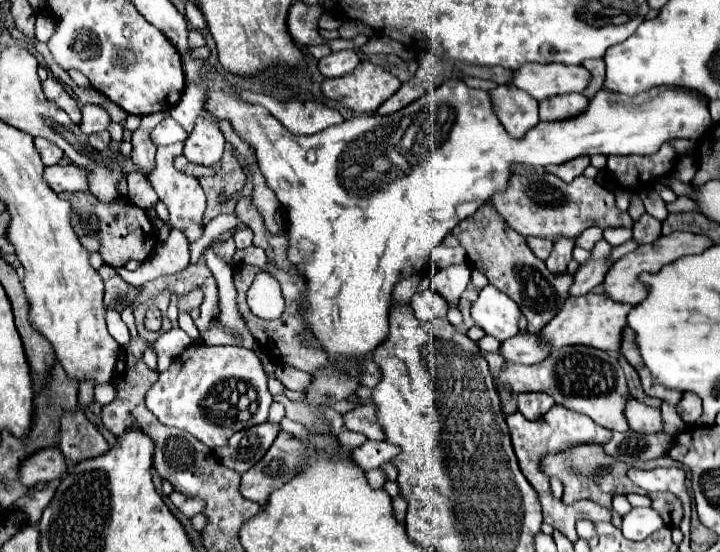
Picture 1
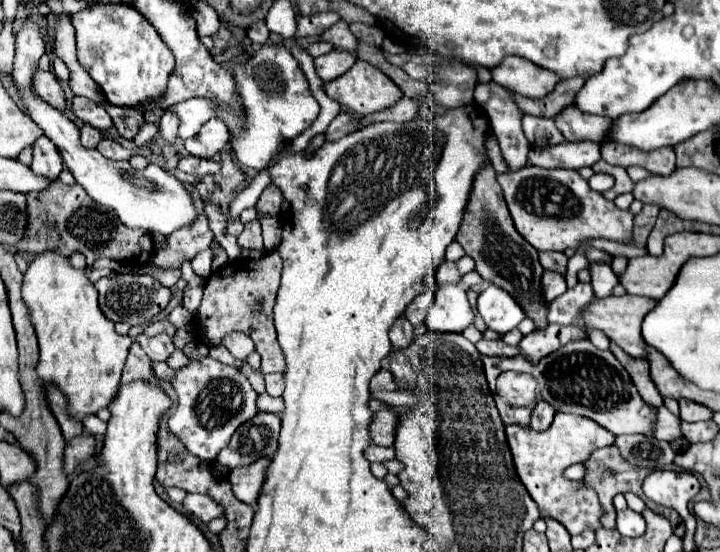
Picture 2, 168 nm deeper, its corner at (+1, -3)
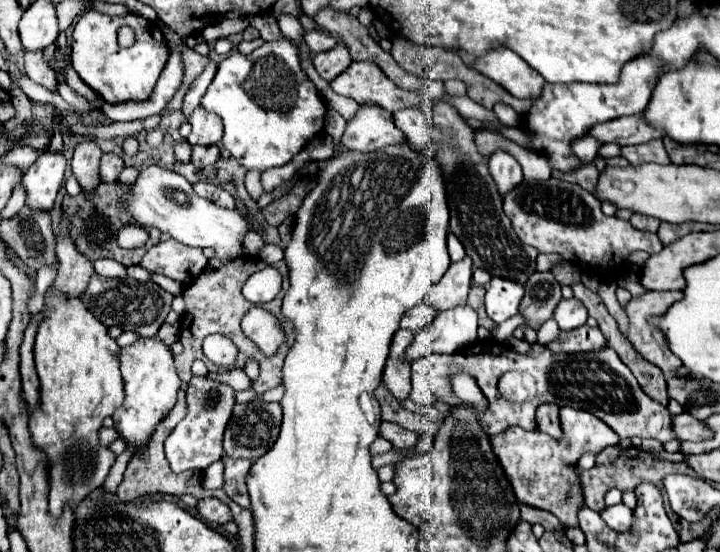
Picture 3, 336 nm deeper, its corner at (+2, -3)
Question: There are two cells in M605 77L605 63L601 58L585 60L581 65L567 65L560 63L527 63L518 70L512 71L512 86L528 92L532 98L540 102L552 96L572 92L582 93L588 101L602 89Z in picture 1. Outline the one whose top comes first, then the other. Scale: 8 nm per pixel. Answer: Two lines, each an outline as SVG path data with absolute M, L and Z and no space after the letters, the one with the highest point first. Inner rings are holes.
M598 58L585 60L581 65L590 72L591 83L589 83L584 92L582 92L583 96L590 101L590 99L602 89L605 77L605 63L603 59Z
M527 63L512 71L510 82L540 102L560 94L582 93L591 77L582 65Z

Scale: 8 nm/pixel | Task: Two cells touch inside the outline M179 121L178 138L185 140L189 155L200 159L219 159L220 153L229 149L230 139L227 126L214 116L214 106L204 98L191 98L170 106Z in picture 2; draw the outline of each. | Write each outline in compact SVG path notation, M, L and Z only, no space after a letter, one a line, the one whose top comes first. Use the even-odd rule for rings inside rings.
M191 98L170 106L179 121L178 138L186 140L201 130L207 120L214 117L214 106L204 98Z
M214 116L197 134L186 139L184 146L193 157L217 160L222 151L229 149L231 137L227 126Z

